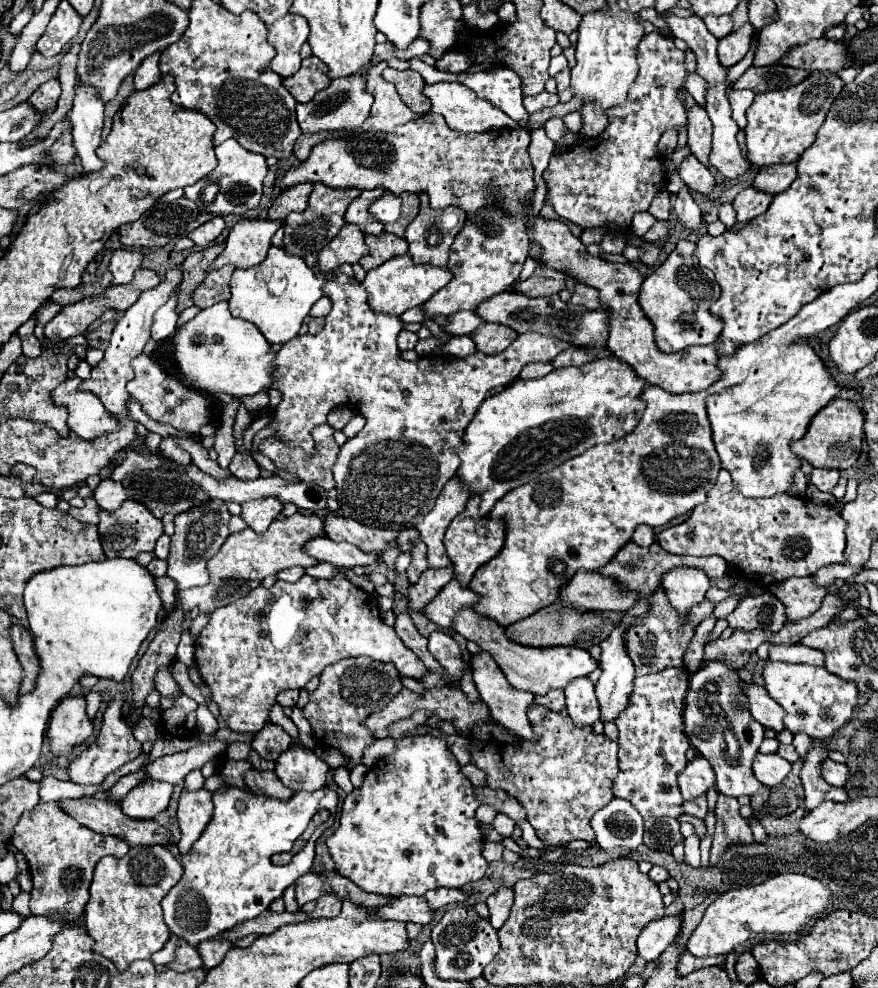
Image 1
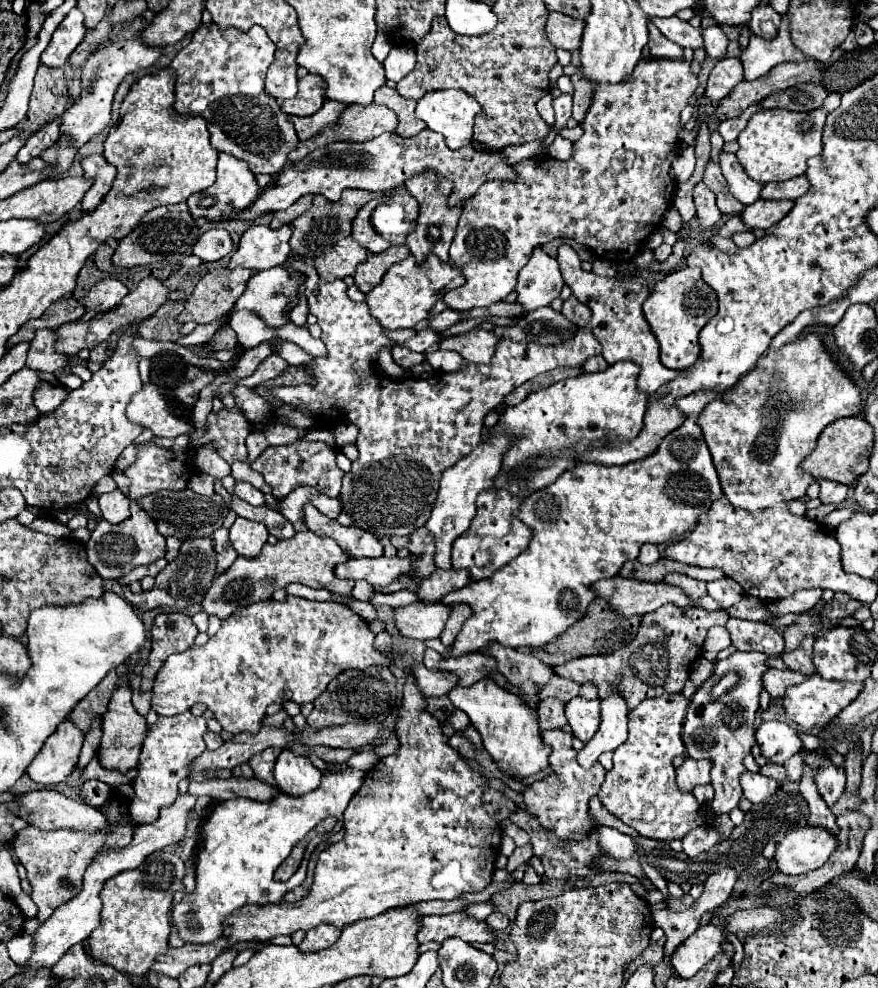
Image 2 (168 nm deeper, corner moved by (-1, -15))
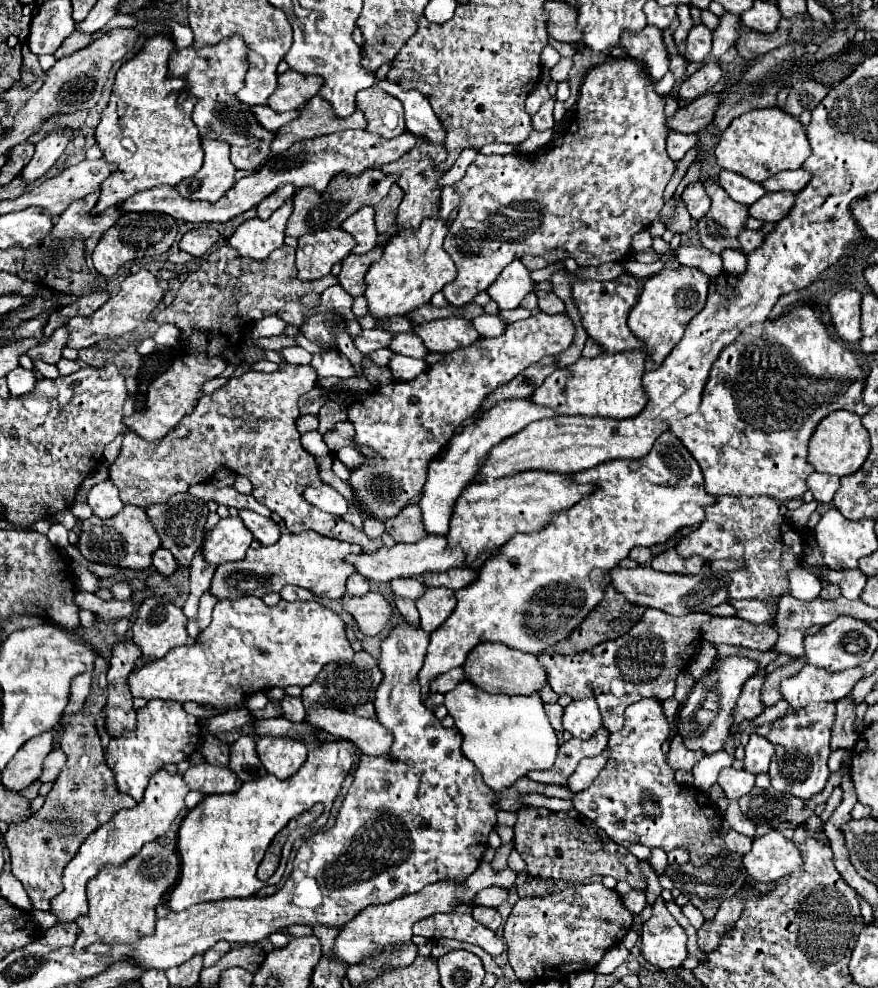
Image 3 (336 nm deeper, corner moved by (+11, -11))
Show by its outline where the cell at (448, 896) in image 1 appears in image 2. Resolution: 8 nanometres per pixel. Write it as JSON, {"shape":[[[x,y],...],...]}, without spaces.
{"shape":[[[486,901],[486,903],[474,903],[474,905],[466,907],[466,913],[472,915],[474,919],[480,919],[480,921],[484,921],[492,911],[496,911],[496,907],[494,907],[492,901]]]}

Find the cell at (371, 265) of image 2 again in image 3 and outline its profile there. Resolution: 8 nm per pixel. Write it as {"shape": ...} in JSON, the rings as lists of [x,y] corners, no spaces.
{"shape":[[[378,245],[374,247],[370,253],[366,255],[354,255],[350,253],[344,261],[342,261],[342,271],[338,275],[340,279],[340,285],[354,297],[362,295],[364,289],[366,289],[366,283],[364,283],[364,275],[368,271],[368,267],[378,261],[382,257],[382,251],[384,251],[384,245]]]}

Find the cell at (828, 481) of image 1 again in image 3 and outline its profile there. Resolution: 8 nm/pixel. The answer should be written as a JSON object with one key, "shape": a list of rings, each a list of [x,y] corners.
{"shape":[[[812,473],[808,477],[806,485],[818,503],[830,503],[834,499],[838,485],[840,485],[840,477],[824,475],[824,473]]]}

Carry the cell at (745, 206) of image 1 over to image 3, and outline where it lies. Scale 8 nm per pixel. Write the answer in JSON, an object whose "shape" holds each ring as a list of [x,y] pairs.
{"shape":[[[766,193],[754,205],[750,205],[748,211],[750,211],[750,217],[776,223],[776,219],[782,219],[792,205],[794,205],[792,193]]]}

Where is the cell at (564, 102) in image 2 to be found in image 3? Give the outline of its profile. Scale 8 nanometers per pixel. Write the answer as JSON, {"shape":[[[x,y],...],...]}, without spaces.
{"shape":[[[554,99],[542,103],[540,111],[532,117],[532,123],[534,123],[534,129],[536,131],[544,131],[544,129],[550,129],[554,127],[554,117],[552,117],[552,111],[554,111]]]}

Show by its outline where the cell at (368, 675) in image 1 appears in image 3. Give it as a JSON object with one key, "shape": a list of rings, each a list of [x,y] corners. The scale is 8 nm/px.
{"shape":[[[328,663],[312,685],[302,691],[302,703],[306,709],[314,705],[340,709],[346,713],[356,713],[358,717],[374,717],[374,693],[382,683],[382,671],[374,665],[370,669],[360,669],[352,663]]]}

